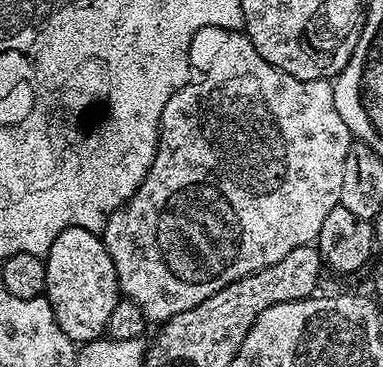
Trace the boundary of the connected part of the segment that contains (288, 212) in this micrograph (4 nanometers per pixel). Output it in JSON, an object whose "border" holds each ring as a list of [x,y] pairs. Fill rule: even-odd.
{"border":[[[205,26],[197,30],[197,34],[193,34],[193,42],[187,57],[191,59],[191,67],[197,75],[188,80],[184,88],[177,90],[173,98],[169,98],[169,102],[165,102],[165,110],[159,123],[159,144],[155,148],[151,170],[145,174],[133,198],[107,217],[107,227],[101,233],[103,244],[109,250],[109,258],[113,258],[113,266],[117,270],[120,293],[136,303],[146,319],[151,322],[162,322],[185,310],[193,310],[193,306],[205,302],[205,298],[217,294],[217,290],[221,290],[229,282],[237,282],[281,262],[281,258],[297,250],[297,246],[315,244],[321,234],[321,222],[325,222],[329,210],[339,207],[345,154],[349,154],[349,146],[353,143],[349,126],[345,126],[345,122],[341,122],[341,114],[337,114],[337,102],[333,102],[332,81],[327,78],[293,78],[277,70],[277,66],[269,66],[269,62],[265,62],[265,58],[257,54],[246,31]]]}

